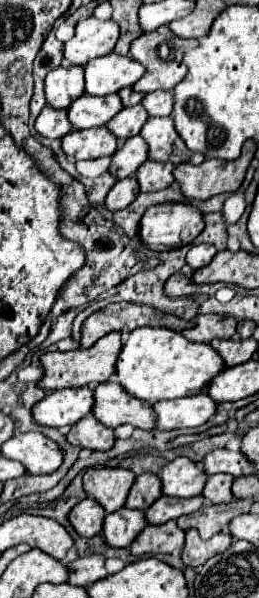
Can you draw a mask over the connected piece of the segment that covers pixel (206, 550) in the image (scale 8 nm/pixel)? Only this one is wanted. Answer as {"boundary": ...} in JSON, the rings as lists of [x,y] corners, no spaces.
{"boundary":[[[196,529],[186,531],[186,543],[182,549],[182,561],[186,563],[186,567],[198,567],[202,563],[206,563],[210,557],[226,551],[230,547],[234,539],[230,537],[228,531],[222,531],[218,535],[214,535],[208,541],[202,541]]]}

